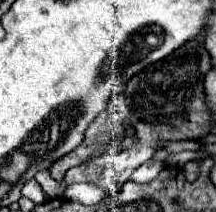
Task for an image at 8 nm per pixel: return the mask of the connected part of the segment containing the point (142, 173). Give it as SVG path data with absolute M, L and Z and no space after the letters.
M156 160L156 162L146 162L146 164L142 164L140 168L138 168L138 172L136 174L132 174L132 180L134 182L150 182L150 180L154 180L156 176L158 176L158 172L164 168L164 164L160 162L160 160Z

